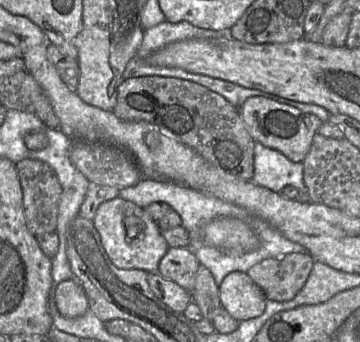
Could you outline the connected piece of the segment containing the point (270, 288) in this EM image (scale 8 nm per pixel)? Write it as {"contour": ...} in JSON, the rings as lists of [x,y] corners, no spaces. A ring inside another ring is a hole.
{"contour":[[[291,253],[265,259],[247,274],[263,290],[268,300],[286,302],[305,285],[315,260],[308,253]]]}

